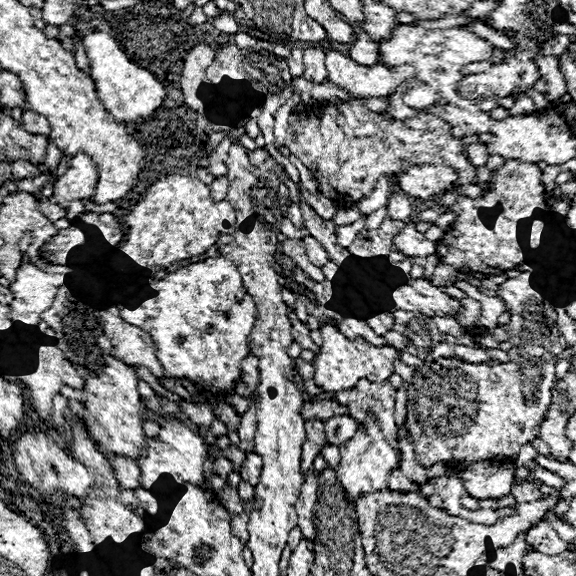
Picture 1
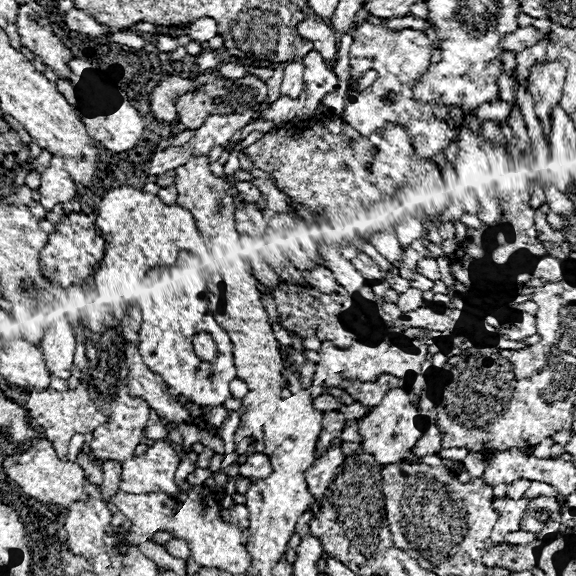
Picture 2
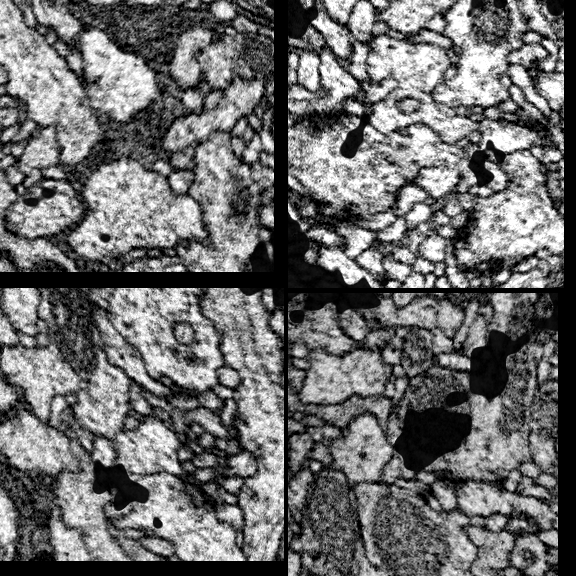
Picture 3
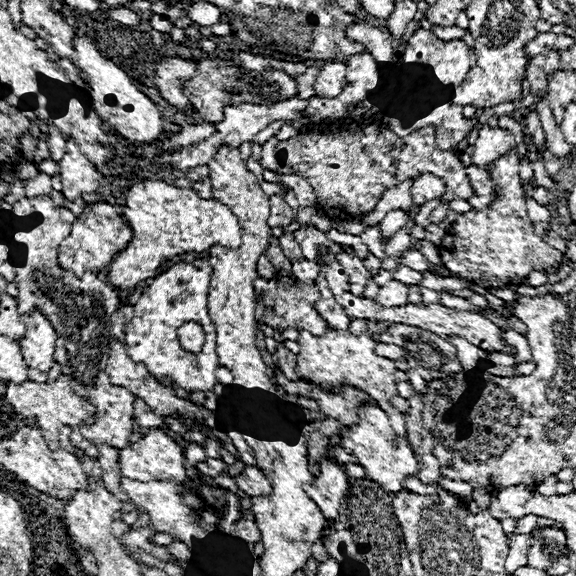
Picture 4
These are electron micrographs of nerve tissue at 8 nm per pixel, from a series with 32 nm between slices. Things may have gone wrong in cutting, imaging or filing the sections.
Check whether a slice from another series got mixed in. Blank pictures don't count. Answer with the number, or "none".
none

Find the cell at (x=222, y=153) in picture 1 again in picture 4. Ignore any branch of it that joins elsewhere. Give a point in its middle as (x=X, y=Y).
(x=196, y=174)

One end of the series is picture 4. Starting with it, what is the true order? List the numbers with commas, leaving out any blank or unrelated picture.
4, 2, 3, 1

